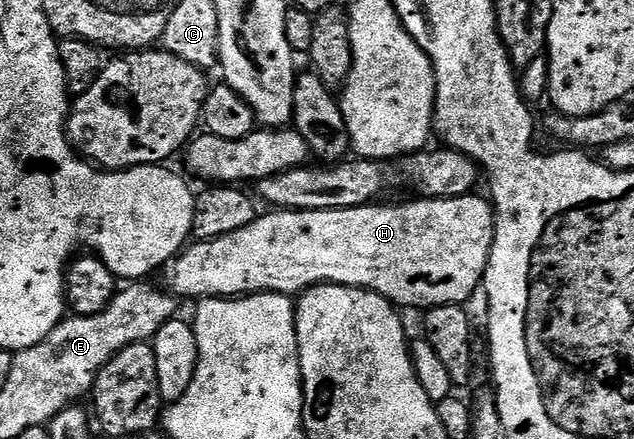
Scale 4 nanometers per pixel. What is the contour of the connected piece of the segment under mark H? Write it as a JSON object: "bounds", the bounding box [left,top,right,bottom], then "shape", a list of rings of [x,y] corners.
{"bounds":[165,192,495,308],"shape":[[[472,192],[470,194],[462,194],[459,198],[424,198],[420,197],[419,202],[407,202],[404,206],[379,206],[380,204],[368,204],[365,206],[358,206],[357,208],[345,208],[344,210],[281,210],[278,208],[272,209],[271,214],[260,213],[254,220],[253,224],[245,224],[245,228],[237,228],[237,232],[229,232],[225,236],[217,236],[216,238],[208,238],[206,240],[195,240],[190,243],[166,267],[165,273],[167,273],[167,280],[173,286],[171,287],[178,295],[184,294],[187,298],[195,298],[194,300],[202,300],[204,298],[237,298],[240,296],[246,296],[249,294],[285,294],[288,296],[298,296],[307,290],[310,286],[321,286],[324,284],[330,284],[333,286],[356,286],[359,290],[373,290],[376,294],[387,298],[389,301],[394,302],[396,307],[404,308],[403,306],[423,306],[422,308],[430,308],[433,306],[444,306],[445,304],[463,304],[466,303],[466,298],[476,289],[480,289],[483,281],[483,275],[487,272],[487,261],[491,255],[491,245],[495,239],[495,207],[486,197],[478,198],[478,193]]]}

